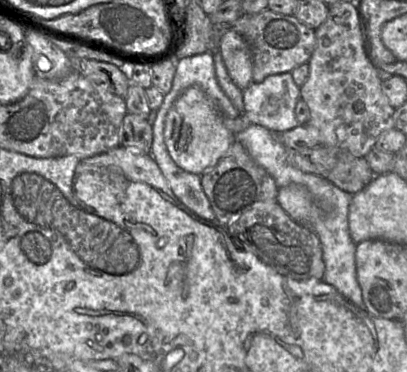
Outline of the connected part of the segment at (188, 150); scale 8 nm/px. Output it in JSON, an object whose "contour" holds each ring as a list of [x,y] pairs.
{"contour":[[[199,87],[185,89],[167,113],[165,145],[175,164],[187,172],[202,175],[213,168],[235,140],[235,134],[224,125],[223,115],[214,101]]]}

